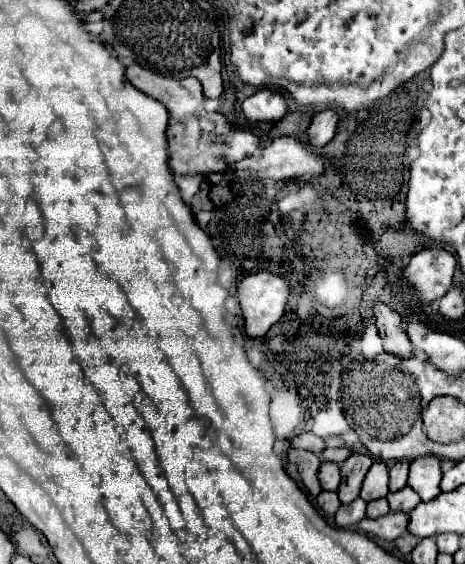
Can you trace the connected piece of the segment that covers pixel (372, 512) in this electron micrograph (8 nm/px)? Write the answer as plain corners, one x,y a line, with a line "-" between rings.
380,498
380,500
368,504
366,516
368,516
368,518
380,518
380,516
384,516
384,514
388,514
388,512
390,512
390,508
388,508
386,498

